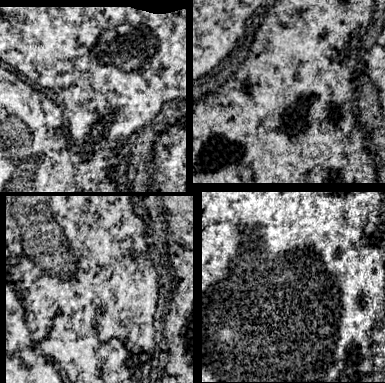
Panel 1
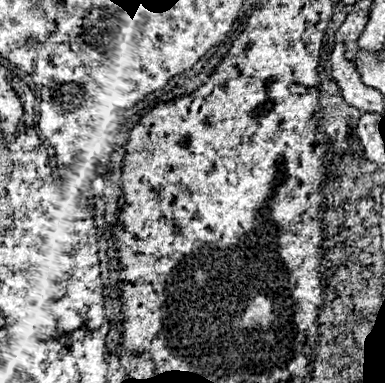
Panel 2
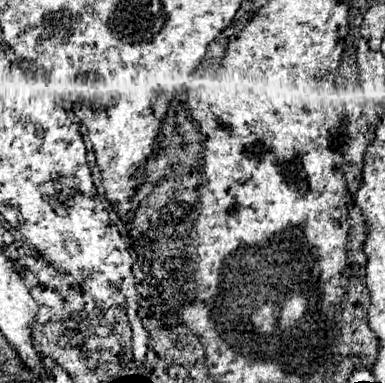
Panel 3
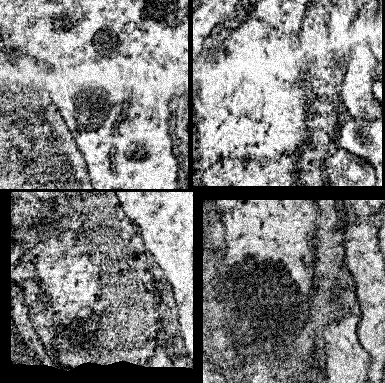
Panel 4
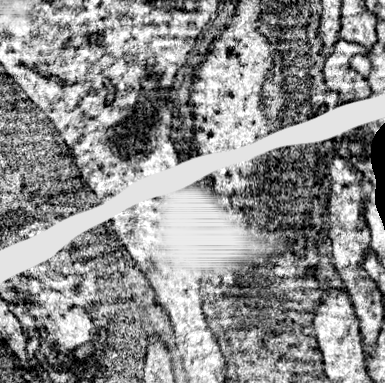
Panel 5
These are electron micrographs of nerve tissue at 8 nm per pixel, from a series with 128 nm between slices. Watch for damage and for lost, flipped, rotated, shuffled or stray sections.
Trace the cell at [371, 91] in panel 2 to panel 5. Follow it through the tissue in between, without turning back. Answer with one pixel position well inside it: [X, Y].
[349, 83]

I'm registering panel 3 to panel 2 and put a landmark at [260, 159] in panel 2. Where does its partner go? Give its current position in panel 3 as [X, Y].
[300, 145]

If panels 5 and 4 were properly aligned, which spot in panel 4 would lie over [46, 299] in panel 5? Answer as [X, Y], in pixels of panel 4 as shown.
[53, 269]

